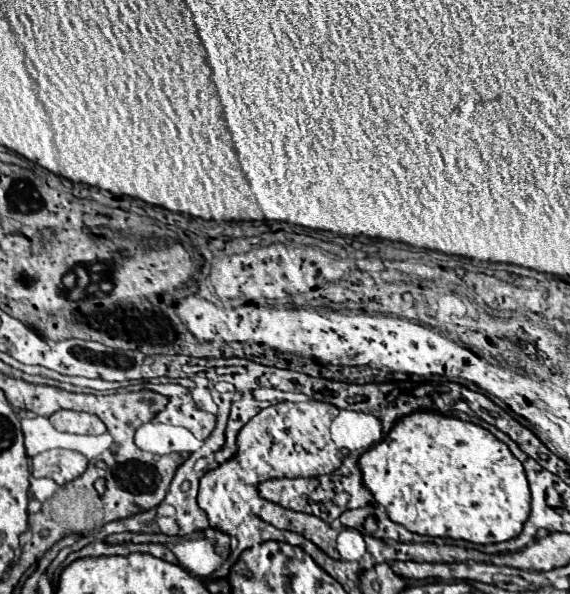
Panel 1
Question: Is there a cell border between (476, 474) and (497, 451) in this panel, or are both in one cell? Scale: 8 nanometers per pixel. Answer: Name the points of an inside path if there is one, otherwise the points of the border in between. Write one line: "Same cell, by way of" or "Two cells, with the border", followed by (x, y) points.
Same cell, by way of (482, 456)

